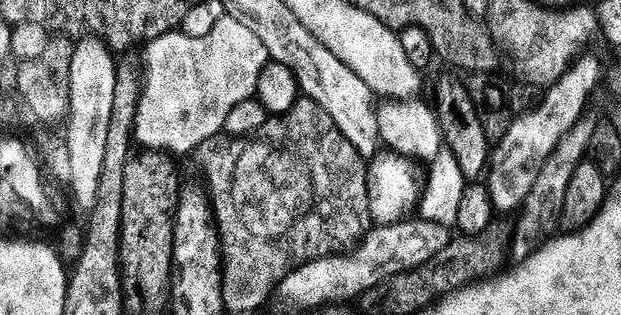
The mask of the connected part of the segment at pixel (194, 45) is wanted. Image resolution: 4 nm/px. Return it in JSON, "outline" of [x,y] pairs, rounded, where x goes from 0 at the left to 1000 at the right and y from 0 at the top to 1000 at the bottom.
{"outline":[[[388,54],[353,63],[340,105],[327,117],[300,111],[291,92],[272,98],[251,114],[233,156],[233,276],[225,279],[213,438],[222,457],[227,451],[233,479],[277,486],[280,495],[306,495],[327,448],[357,425],[372,346],[412,305],[419,232],[435,190],[409,89]]]}

